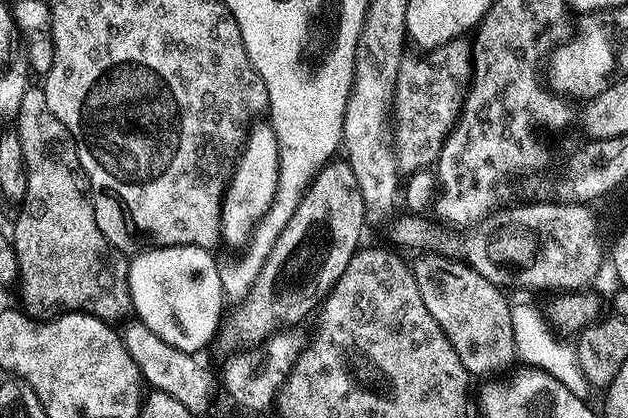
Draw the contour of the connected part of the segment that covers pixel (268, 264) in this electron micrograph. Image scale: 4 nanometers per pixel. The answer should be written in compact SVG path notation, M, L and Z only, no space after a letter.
M332 159L327 162L326 165L320 169L319 174L315 177L314 181L311 183L310 189L304 193L301 203L297 207L297 211L292 217L286 218L282 222L283 230L276 232L274 234L274 241L271 244L271 249L267 251L266 257L263 261L263 265L259 268L259 273L255 277L255 281L252 282L251 288L244 293L241 300L238 302L239 305L235 310L228 312L224 316L219 330L217 332L217 341L224 345L225 348L231 349L229 351L239 351L244 347L258 347L266 341L267 338L274 336L276 333L280 332L284 327L289 327L285 325L295 325L298 323L302 317L307 317L316 312L320 308L321 302L326 298L327 294L330 293L333 286L337 283L337 279L341 279L341 275L345 271L345 267L349 267L349 259L354 255L355 250L360 248L361 242L359 241L363 237L363 213L365 214L365 206L363 203L363 196L361 191L357 187L357 179L353 175L353 171L347 165L346 160L343 159Z

